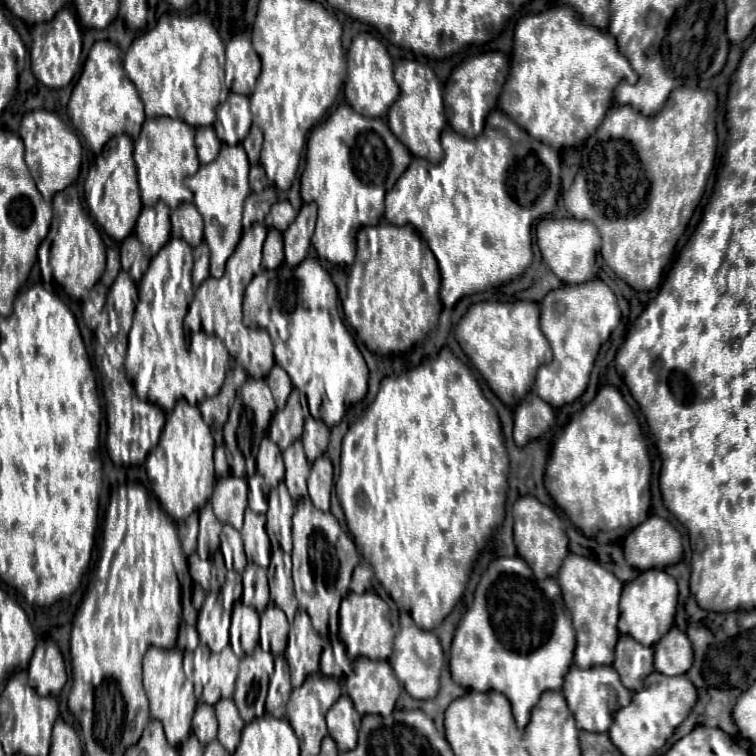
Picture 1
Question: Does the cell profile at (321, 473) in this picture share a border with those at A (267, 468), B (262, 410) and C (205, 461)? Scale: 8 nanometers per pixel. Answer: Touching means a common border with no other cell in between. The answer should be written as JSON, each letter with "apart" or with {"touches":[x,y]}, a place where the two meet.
{"A":"apart","B":"apart","C":"apart"}

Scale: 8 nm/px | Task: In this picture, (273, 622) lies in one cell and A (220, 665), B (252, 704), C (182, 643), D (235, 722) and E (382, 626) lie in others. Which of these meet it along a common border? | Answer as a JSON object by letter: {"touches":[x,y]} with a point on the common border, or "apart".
{"A":"apart","B":{"touches":[266,650]},"C":"apart","D":"apart","E":"apart"}

